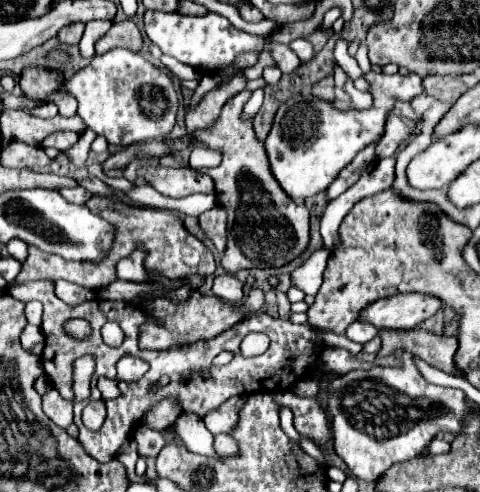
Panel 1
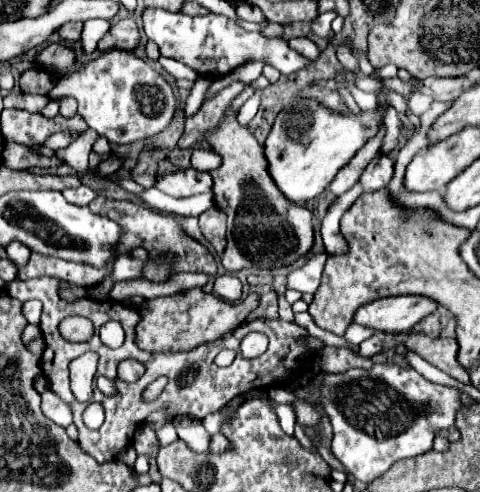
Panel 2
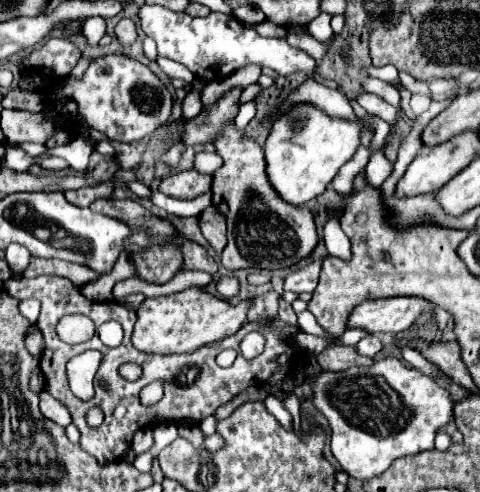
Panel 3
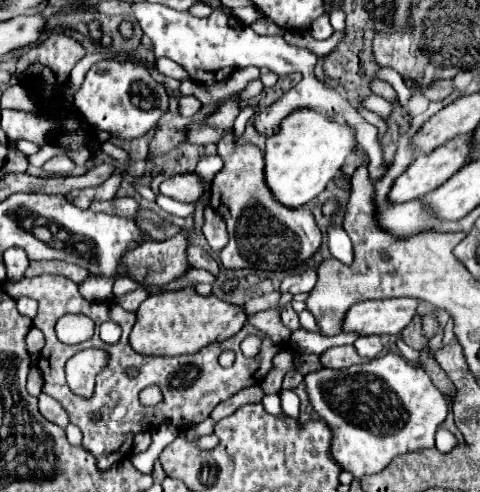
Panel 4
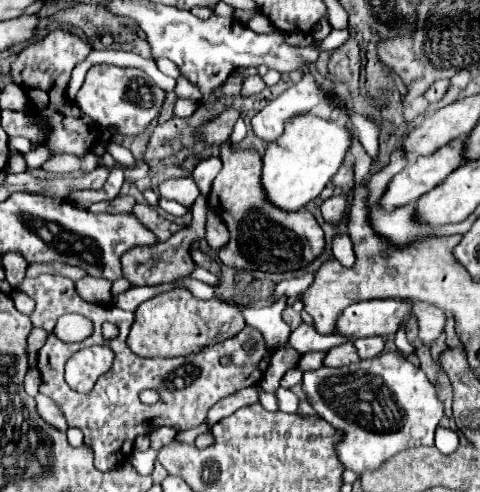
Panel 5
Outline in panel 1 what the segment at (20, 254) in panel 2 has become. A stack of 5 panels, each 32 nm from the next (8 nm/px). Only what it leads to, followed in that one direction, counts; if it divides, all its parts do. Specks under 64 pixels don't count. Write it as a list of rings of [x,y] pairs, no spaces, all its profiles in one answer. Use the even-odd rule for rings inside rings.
[[[10,240],[8,250],[10,250],[10,256],[14,256],[20,262],[24,262],[28,256],[28,244],[24,244],[22,240]]]

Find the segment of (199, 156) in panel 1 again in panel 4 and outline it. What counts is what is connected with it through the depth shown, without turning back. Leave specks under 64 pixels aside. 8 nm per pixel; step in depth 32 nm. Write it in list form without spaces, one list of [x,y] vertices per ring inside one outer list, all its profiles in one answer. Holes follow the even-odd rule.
[[[214,154],[214,156],[200,156],[194,172],[196,172],[198,176],[202,176],[204,180],[208,180],[208,184],[210,184],[210,180],[216,176],[216,172],[218,172],[220,168],[222,168],[222,160],[220,160],[218,154]]]

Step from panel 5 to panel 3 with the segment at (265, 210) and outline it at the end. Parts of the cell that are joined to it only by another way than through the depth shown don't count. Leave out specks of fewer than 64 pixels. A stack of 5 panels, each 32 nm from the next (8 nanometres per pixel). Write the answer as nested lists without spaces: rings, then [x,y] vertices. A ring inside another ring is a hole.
[[[230,122],[212,144],[224,160],[222,168],[212,174],[212,204],[228,220],[228,244],[222,252],[222,266],[232,272],[250,268],[252,262],[252,266],[260,270],[278,270],[290,268],[296,260],[306,258],[318,244],[314,216],[306,206],[284,204],[284,200],[276,196],[268,184],[268,174],[264,172],[264,150],[256,144],[256,140]]]

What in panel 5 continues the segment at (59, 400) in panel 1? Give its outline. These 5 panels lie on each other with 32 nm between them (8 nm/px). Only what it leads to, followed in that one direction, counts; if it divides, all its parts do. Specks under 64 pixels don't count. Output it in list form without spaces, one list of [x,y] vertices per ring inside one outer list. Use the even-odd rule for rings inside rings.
[[[38,394],[38,396],[36,396],[36,404],[38,404],[38,414],[40,414],[46,422],[50,422],[52,426],[60,428],[62,432],[68,430],[68,424],[66,424],[66,420],[64,420],[64,414],[60,412],[58,404],[52,402],[52,398],[48,398],[48,396],[44,396],[44,394]]]

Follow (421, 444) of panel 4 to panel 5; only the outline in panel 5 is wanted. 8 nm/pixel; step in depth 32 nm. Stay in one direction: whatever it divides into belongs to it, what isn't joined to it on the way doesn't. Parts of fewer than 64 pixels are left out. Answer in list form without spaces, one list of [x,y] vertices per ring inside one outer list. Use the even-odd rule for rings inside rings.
[[[384,352],[372,360],[362,360],[358,364],[342,368],[322,366],[318,370],[304,372],[302,390],[306,392],[314,412],[342,432],[342,440],[340,444],[336,444],[336,456],[340,456],[344,468],[356,472],[358,476],[364,470],[380,468],[388,458],[392,458],[402,450],[418,446],[434,446],[434,430],[444,418],[444,404],[438,398],[434,384],[418,366],[414,366],[400,352]]]

